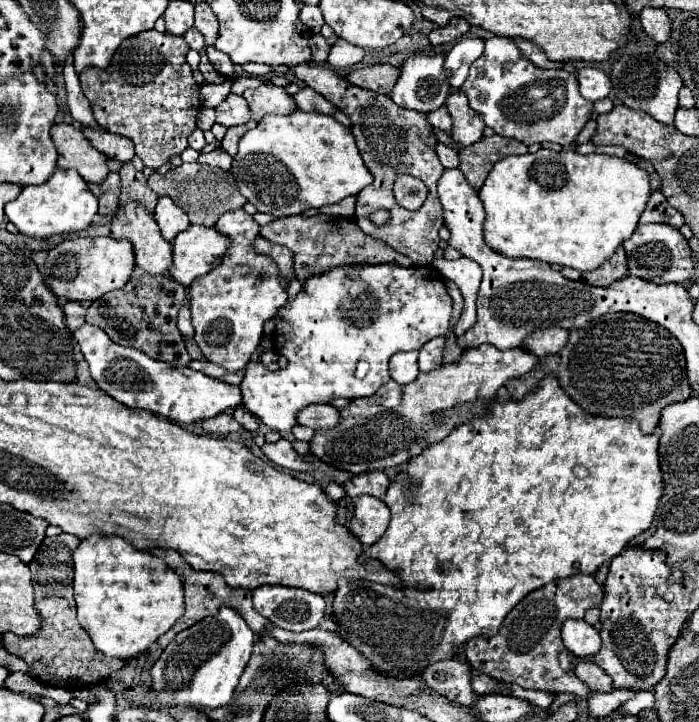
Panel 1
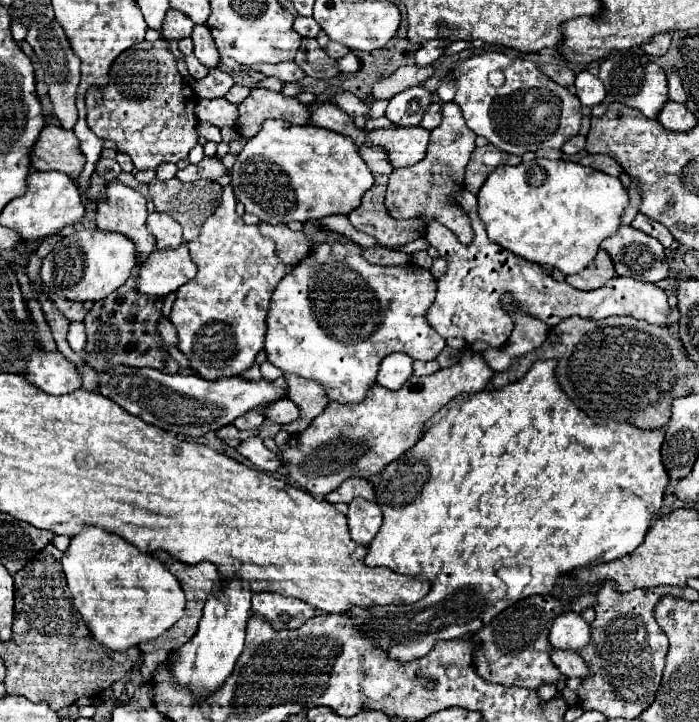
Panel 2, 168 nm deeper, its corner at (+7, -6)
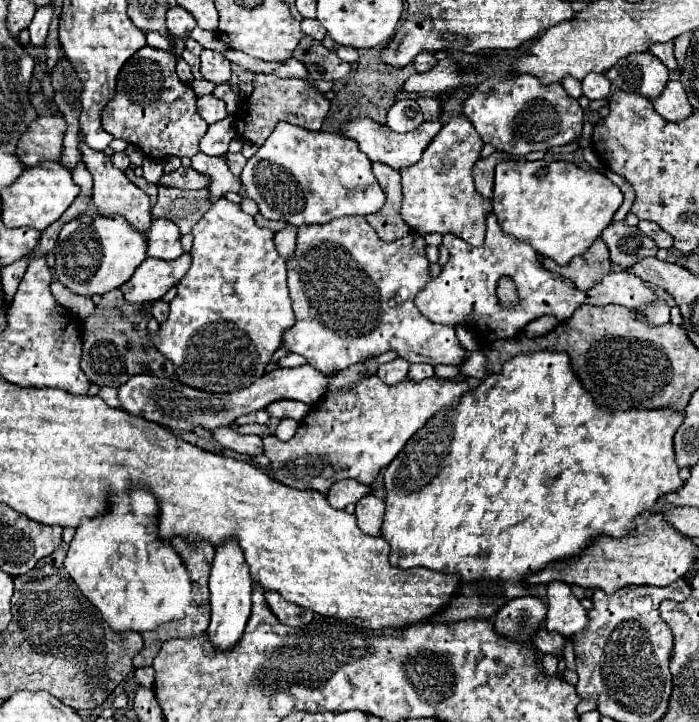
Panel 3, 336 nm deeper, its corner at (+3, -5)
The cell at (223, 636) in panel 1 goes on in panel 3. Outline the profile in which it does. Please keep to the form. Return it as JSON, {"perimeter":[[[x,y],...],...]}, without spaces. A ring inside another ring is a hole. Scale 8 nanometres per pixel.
{"perimeter":[[[224,541],[216,549],[210,571],[212,621],[208,627],[208,635],[218,649],[232,649],[240,641],[246,621],[250,617],[250,607],[252,607],[250,597],[252,597],[252,577],[250,577],[250,567],[242,557],[242,549],[238,549],[238,541]]]}

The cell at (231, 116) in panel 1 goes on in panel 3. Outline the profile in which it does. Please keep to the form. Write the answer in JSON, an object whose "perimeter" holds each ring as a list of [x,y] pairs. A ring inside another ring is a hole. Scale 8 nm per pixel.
{"perimeter":[[[204,95],[204,97],[198,97],[196,107],[198,107],[198,113],[202,115],[202,119],[204,119],[204,121],[208,121],[210,125],[228,117],[228,111],[226,111],[224,101],[216,99],[214,95]]]}

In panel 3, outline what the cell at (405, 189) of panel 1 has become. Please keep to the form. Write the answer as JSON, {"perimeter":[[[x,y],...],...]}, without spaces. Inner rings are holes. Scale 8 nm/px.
{"perimeter":[[[464,117],[450,119],[440,133],[432,139],[422,153],[422,159],[410,167],[400,169],[402,175],[402,219],[412,231],[426,233],[452,233],[466,243],[478,247],[484,241],[486,217],[492,213],[490,199],[476,193],[472,167],[480,159],[484,141],[478,137],[476,129]]]}

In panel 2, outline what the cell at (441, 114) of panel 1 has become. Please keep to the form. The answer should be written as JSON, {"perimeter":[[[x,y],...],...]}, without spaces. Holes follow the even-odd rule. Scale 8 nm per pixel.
{"perimeter":[[[432,103],[432,106],[426,110],[426,114],[424,114],[420,126],[426,128],[426,130],[434,130],[436,126],[440,126],[440,122],[442,122],[442,116],[440,116],[440,104]]]}

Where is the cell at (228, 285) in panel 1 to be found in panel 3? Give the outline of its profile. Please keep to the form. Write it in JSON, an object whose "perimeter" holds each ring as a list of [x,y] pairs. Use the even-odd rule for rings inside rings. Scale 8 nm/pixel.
{"perimeter":[[[228,199],[212,203],[208,213],[192,229],[194,245],[190,251],[192,263],[184,279],[178,283],[178,293],[170,301],[170,313],[156,335],[150,333],[154,347],[174,363],[176,379],[182,385],[208,393],[232,393],[250,387],[264,375],[274,351],[282,345],[286,329],[294,325],[294,313],[286,287],[286,261],[274,247],[274,233],[254,223],[240,205]]]}

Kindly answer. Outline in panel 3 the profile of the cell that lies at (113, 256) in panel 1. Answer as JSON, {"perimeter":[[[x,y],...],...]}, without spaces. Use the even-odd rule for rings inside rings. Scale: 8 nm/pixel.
{"perimeter":[[[82,213],[82,217],[76,217],[76,221],[66,223],[60,231],[58,245],[54,247],[54,277],[78,295],[104,295],[112,289],[118,289],[134,275],[136,267],[146,259],[146,249],[146,235],[136,231],[124,217],[102,217]]]}

